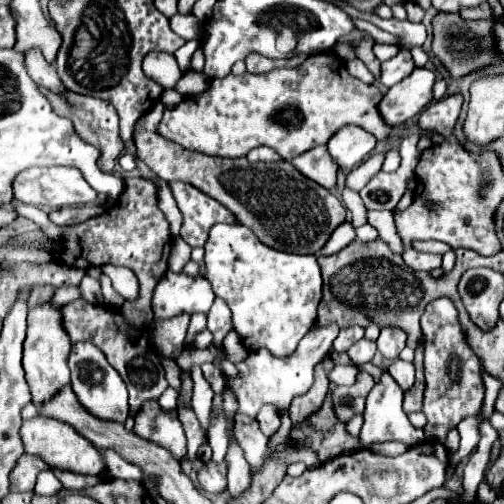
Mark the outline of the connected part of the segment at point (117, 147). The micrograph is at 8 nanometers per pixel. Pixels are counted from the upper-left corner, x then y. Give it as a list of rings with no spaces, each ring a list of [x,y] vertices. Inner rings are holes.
[[[41,88],[43,94],[49,98],[53,110],[61,116],[67,116],[69,120],[73,120],[73,126],[75,126],[75,132],[89,144],[93,144],[95,148],[99,148],[101,156],[99,156],[99,168],[109,172],[109,170],[115,170],[117,166],[117,158],[123,150],[123,140],[119,138],[119,118],[117,118],[117,112],[115,108],[111,106],[111,102],[105,102],[105,100],[99,100],[99,98],[93,98],[93,96],[81,96],[81,94],[73,94],[73,92],[65,92],[65,94],[53,94],[53,92],[47,92],[45,88]]]

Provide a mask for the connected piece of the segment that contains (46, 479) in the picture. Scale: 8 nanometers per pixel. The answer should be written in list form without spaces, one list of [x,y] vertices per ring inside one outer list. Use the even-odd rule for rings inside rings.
[[[43,470],[37,478],[35,494],[57,494],[63,488],[63,484],[57,480],[57,476],[51,470]]]

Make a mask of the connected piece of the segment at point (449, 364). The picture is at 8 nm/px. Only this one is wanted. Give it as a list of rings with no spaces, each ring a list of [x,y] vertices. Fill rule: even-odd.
[[[449,298],[433,300],[421,318],[425,334],[425,402],[423,414],[427,416],[425,438],[431,442],[445,442],[451,428],[469,416],[477,416],[483,406],[485,386],[479,372],[479,358],[465,344],[465,336],[457,322],[457,310]]]

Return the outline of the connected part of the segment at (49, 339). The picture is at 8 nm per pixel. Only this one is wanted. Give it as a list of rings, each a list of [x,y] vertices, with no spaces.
[[[45,300],[29,310],[27,338],[23,344],[23,368],[33,396],[33,404],[41,404],[49,400],[53,394],[59,392],[61,386],[69,384],[67,358],[73,344],[71,344],[71,338],[67,338],[67,332],[63,330],[61,308],[63,306],[55,306],[51,300]]]

